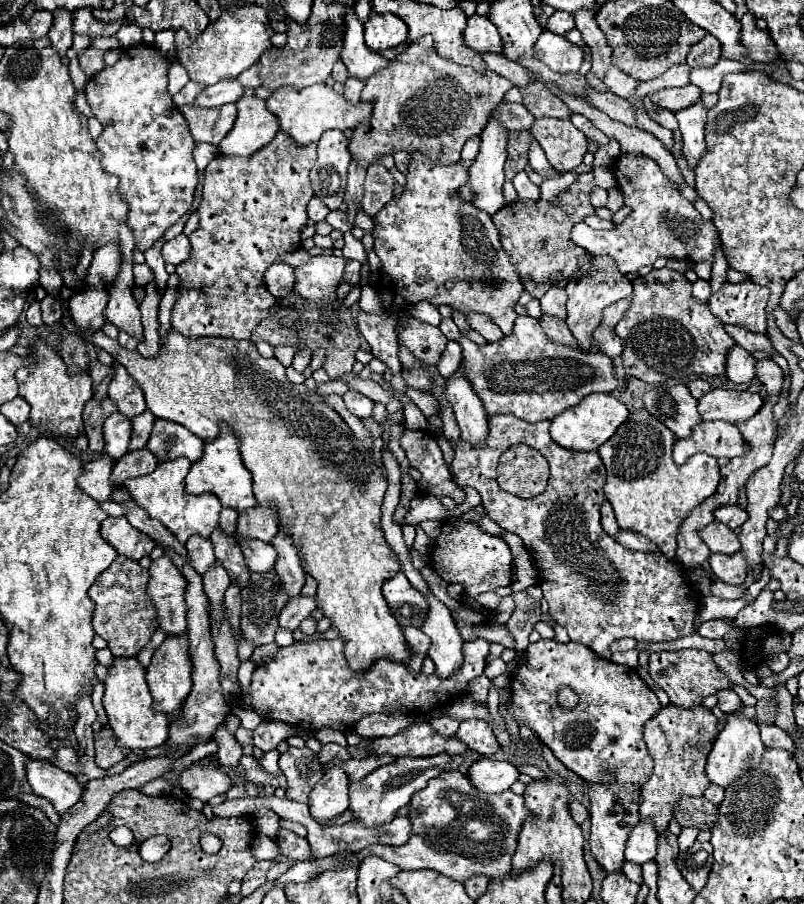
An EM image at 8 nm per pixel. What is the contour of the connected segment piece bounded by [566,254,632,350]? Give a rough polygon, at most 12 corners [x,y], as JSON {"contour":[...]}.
{"contour":[[610,256],[566,284],[566,322],[588,350],[602,310],[632,294]]}

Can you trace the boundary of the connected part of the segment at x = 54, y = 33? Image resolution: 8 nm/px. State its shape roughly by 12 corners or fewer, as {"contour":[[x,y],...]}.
{"contour":[[54,12],[48,32],[52,46],[66,56],[72,46],[74,12]]}

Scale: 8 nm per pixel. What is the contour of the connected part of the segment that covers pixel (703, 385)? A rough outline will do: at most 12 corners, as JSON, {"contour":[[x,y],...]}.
{"contour":[[702,380],[688,382],[690,394],[700,400],[712,390],[712,384]]}

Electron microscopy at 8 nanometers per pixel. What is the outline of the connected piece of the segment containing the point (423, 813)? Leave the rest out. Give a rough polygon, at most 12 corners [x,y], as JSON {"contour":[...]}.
{"contour":[[442,772],[410,800],[402,870],[510,872],[524,796]]}

